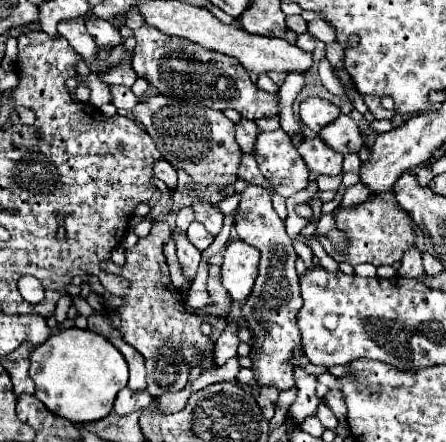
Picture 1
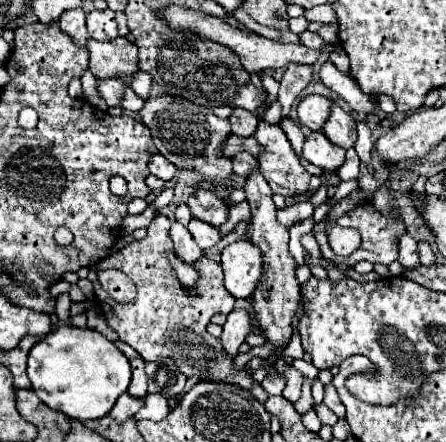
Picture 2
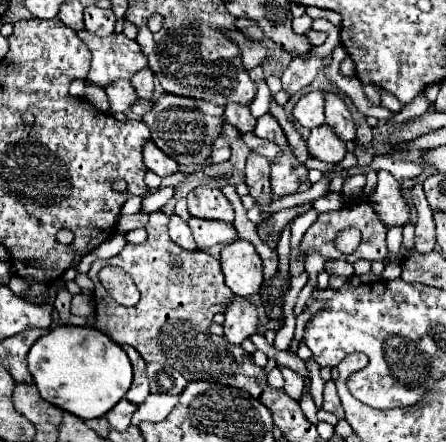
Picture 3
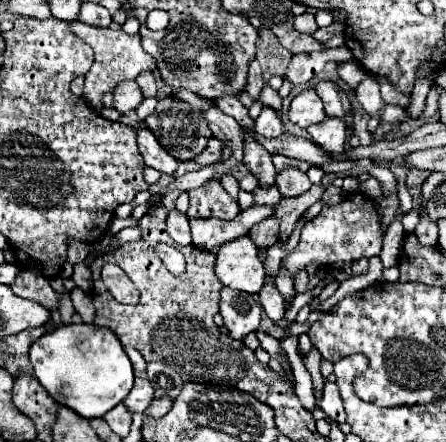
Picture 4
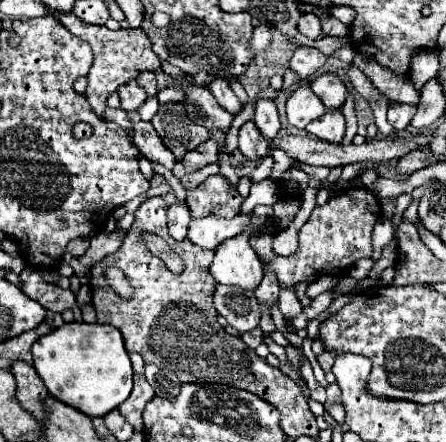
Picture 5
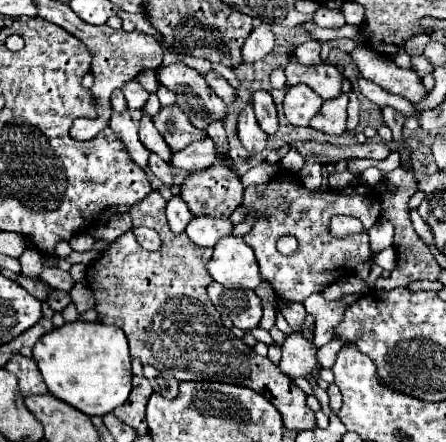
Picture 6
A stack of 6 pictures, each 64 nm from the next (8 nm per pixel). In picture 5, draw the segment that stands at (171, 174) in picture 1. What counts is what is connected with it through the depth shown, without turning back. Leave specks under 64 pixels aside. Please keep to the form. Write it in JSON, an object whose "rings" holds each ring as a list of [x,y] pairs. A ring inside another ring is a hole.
{"rings":[[[138,122],[134,126],[134,144],[146,160],[162,164],[168,170],[174,168],[176,158],[172,156],[172,152],[168,152],[168,148],[164,148],[162,140],[156,136],[156,130],[150,122]]]}

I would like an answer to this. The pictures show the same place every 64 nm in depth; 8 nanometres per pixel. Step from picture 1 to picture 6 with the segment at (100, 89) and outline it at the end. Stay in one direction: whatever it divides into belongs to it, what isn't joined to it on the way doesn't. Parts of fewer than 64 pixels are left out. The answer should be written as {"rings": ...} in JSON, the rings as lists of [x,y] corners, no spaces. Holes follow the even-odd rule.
{"rings":[[[130,80],[124,88],[122,88],[122,94],[126,98],[126,104],[128,104],[128,110],[140,110],[146,100],[148,100],[148,92],[142,88],[142,84],[138,84],[136,80]]]}

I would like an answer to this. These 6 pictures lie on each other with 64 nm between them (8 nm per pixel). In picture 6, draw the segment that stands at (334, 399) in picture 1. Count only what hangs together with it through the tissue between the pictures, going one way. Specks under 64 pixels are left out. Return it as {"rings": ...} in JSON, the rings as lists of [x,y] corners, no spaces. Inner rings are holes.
{"rings":[[[336,384],[328,386],[328,396],[330,396],[330,410],[336,414],[342,408],[342,394],[340,388],[336,388]]]}

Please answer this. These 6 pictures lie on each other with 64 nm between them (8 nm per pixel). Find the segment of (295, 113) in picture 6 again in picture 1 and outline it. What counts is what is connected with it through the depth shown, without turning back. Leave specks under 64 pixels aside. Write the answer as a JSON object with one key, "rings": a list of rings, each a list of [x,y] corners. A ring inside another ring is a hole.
{"rings":[[[306,98],[300,104],[300,118],[312,130],[320,132],[324,126],[334,122],[340,116],[340,108],[324,98]]]}

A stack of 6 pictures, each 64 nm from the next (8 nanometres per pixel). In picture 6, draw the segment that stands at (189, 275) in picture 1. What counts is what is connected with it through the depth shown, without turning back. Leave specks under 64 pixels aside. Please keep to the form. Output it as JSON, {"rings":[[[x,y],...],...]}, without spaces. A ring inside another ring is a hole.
{"rings":[[[172,196],[172,200],[166,206],[166,216],[168,216],[168,226],[174,234],[182,234],[188,226],[188,220],[192,220],[190,210],[180,196]]]}

